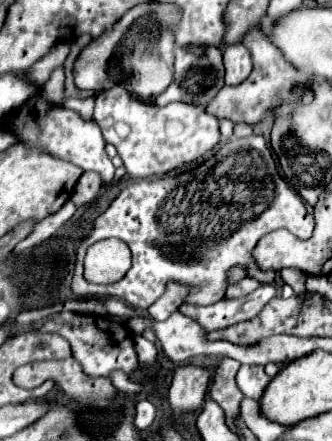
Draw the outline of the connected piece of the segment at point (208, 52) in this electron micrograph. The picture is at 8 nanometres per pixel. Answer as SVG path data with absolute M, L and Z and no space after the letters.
M178 47L174 59L174 81L156 97L156 105L164 107L172 101L210 103L212 95L224 85L224 65L218 47Z

